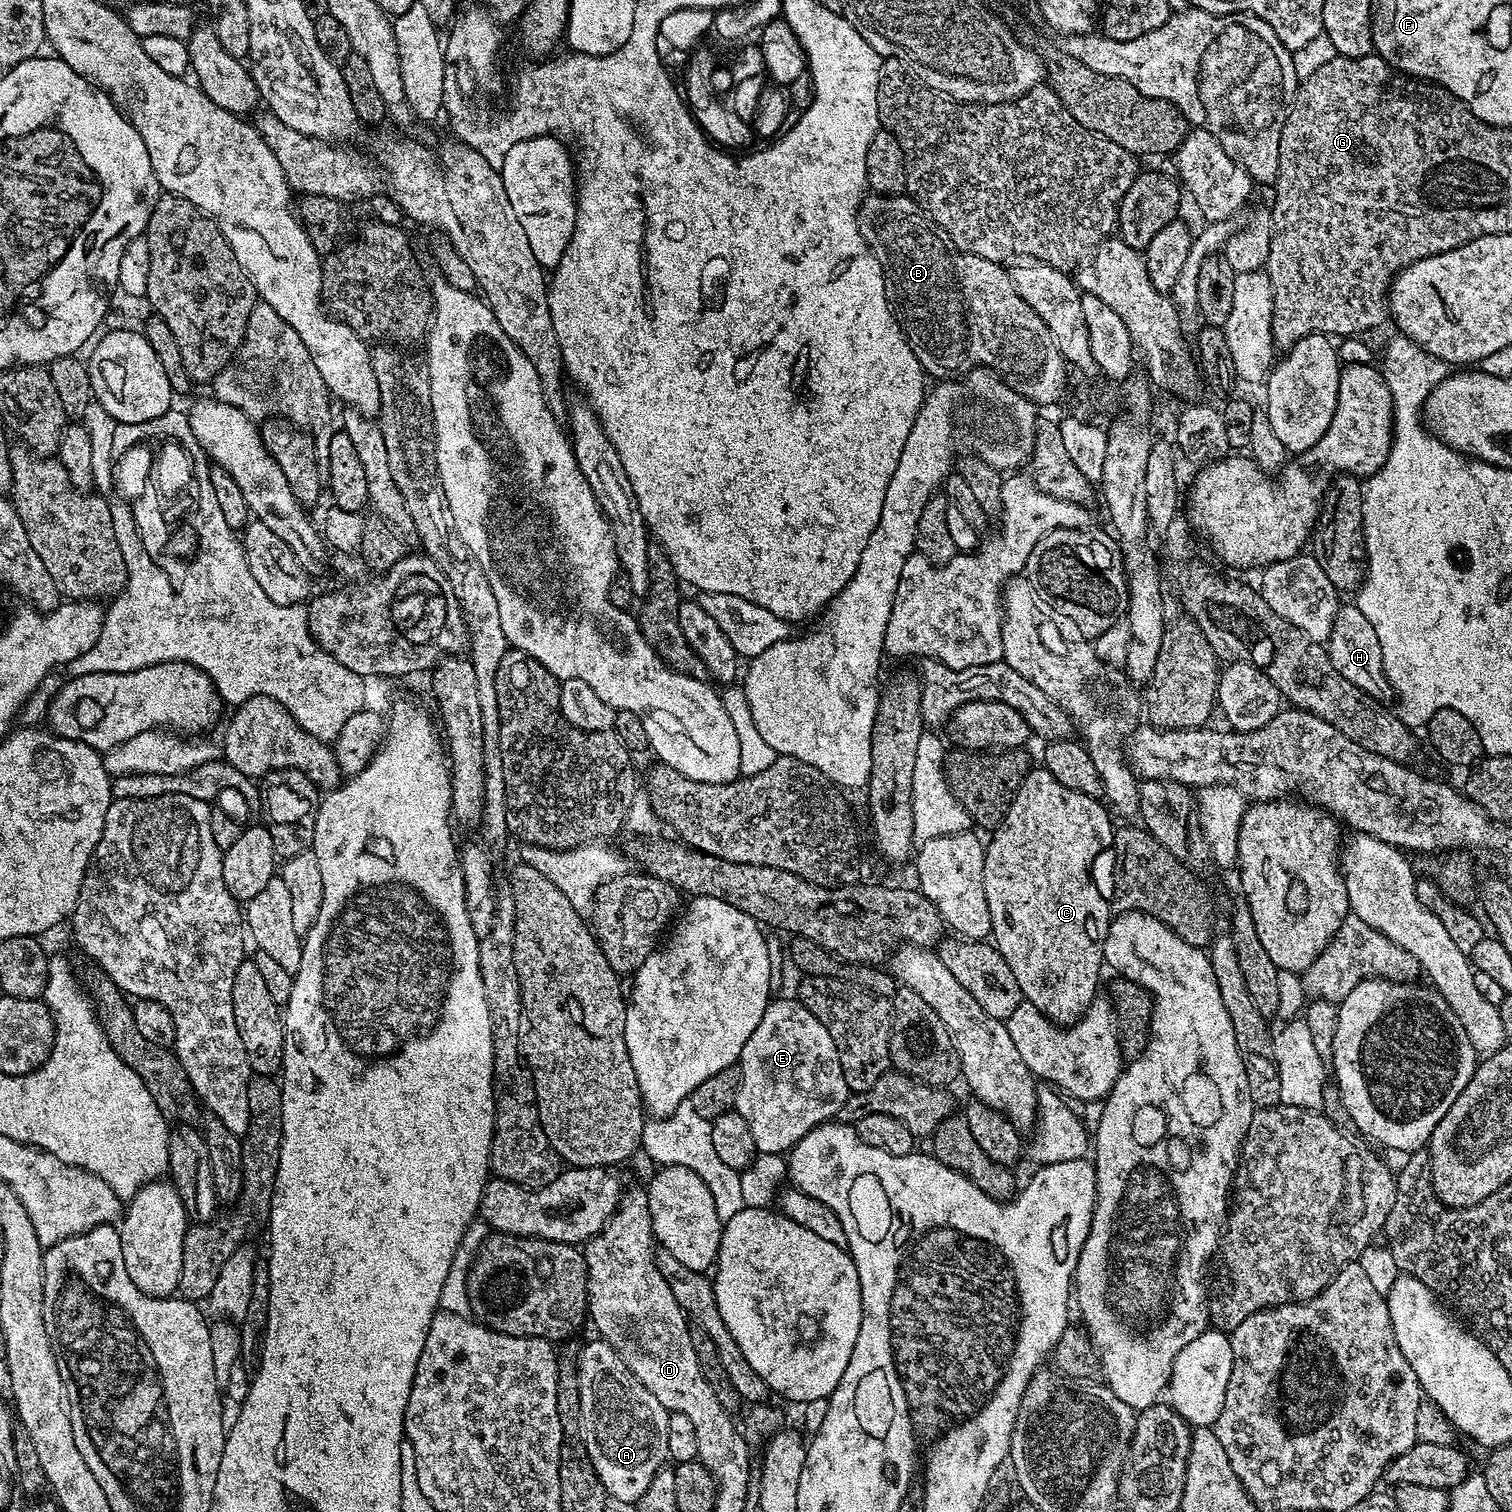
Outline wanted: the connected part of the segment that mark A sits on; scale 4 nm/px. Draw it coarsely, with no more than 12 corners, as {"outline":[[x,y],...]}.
{"outline":[[606,1341],[578,1352],[580,1439],[635,1505],[668,1460],[668,1409]]}

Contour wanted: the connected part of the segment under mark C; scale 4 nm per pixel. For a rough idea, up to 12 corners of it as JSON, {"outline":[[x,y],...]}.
{"outline":[[1042,766],[984,850],[991,943],[1071,1026],[1098,995],[1109,809]]}

